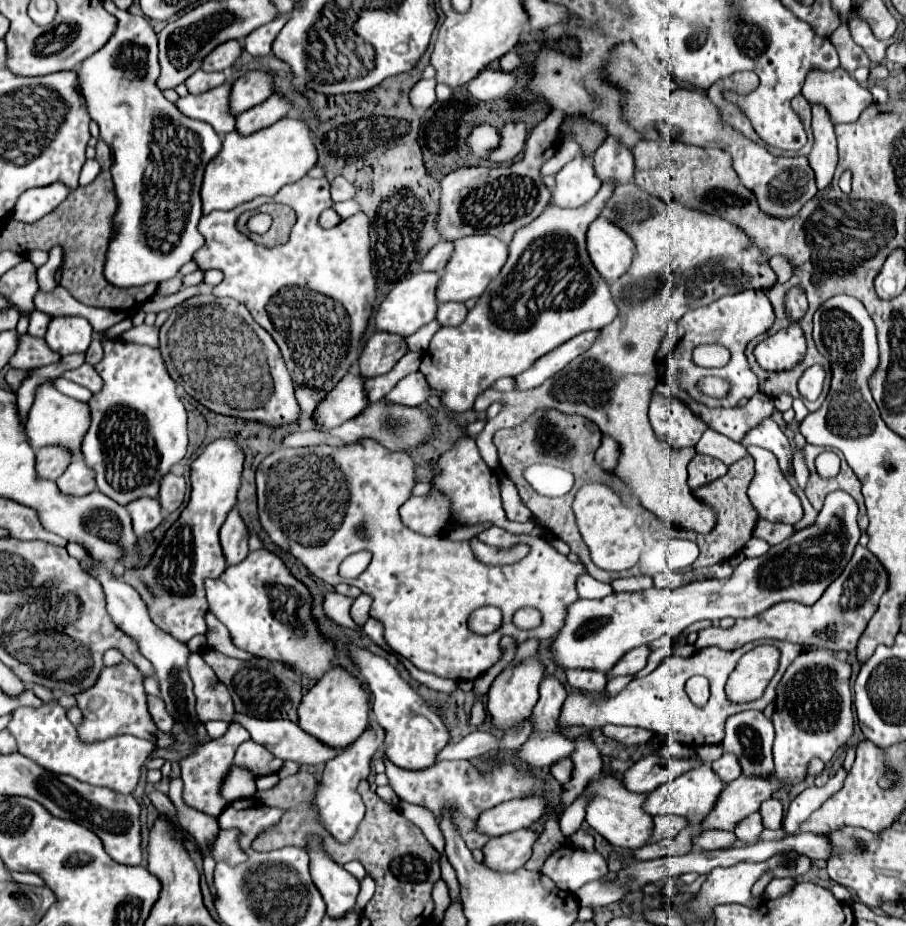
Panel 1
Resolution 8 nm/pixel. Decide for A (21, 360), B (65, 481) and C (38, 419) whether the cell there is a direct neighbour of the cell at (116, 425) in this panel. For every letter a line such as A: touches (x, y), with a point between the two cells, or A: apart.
A: apart
B: touches (92, 470)
C: touches (87, 430)

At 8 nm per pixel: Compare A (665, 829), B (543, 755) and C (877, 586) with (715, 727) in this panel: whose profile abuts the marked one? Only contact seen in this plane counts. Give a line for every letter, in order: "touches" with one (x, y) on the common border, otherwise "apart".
A: apart
B: touches (560, 712)
C: touches (724, 649)

